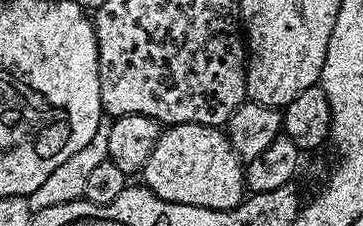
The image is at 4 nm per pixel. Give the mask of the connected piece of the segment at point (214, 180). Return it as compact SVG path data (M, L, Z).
M195 122L167 125L159 133L156 148L152 148L152 156L148 156L140 178L146 189L160 196L160 200L196 208L231 210L243 202L247 193L244 163L225 133L217 126Z

